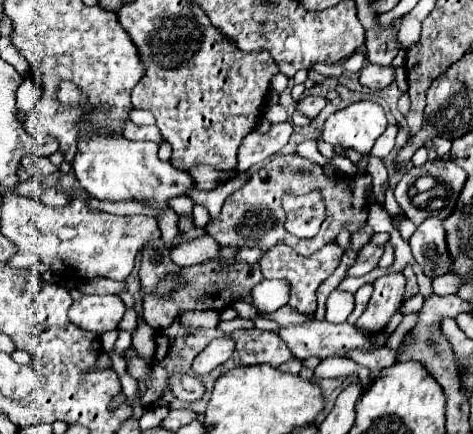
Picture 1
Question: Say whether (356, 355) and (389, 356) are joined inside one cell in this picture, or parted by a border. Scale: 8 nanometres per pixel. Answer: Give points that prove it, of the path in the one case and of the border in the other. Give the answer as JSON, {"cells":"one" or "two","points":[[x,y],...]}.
{"cells":"one","points":[[372,358]]}

